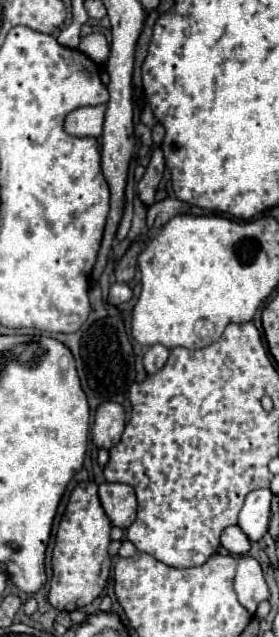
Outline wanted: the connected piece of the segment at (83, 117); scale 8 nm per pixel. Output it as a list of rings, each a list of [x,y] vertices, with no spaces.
[[[106,104],[100,106],[84,106],[66,116],[66,132],[74,136],[94,136],[98,138],[102,134],[104,126],[104,112]]]

